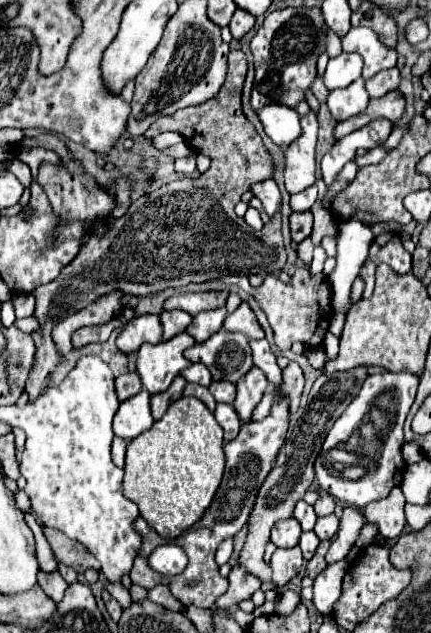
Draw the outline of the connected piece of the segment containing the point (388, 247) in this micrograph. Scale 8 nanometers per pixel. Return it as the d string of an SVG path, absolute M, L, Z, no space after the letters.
M382 233L374 239L370 247L370 255L362 267L360 277L366 281L364 297L372 295L374 289L374 271L378 263L388 263L398 275L404 275L412 267L412 255L404 249L400 237L396 233Z

